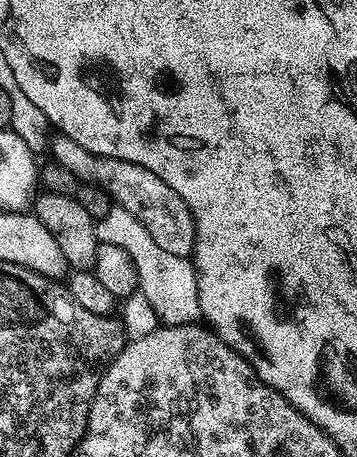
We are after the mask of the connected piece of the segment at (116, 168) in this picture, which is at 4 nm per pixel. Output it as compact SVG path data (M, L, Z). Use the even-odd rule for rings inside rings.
M54 139L51 144L52 152L52 159L56 163L67 166L67 170L71 170L84 180L97 184L118 207L131 213L145 227L147 234L151 234L155 246L167 250L167 254L186 258L194 255L197 247L197 226L193 221L191 210L187 202L183 202L183 198L175 194L175 190L171 190L167 182L163 182L163 178L151 174L151 170L138 164L110 156L91 154L83 150L83 146L79 146L79 142L74 140Z

